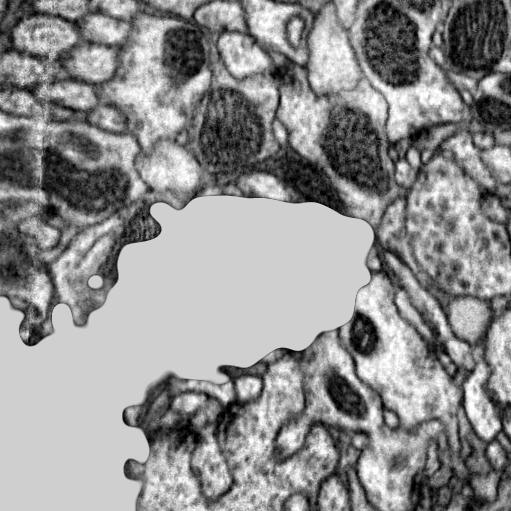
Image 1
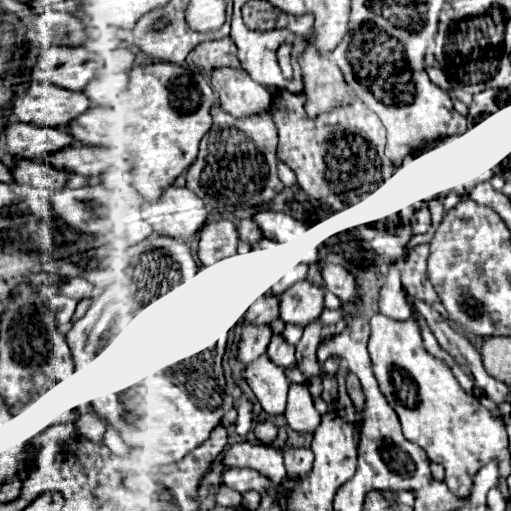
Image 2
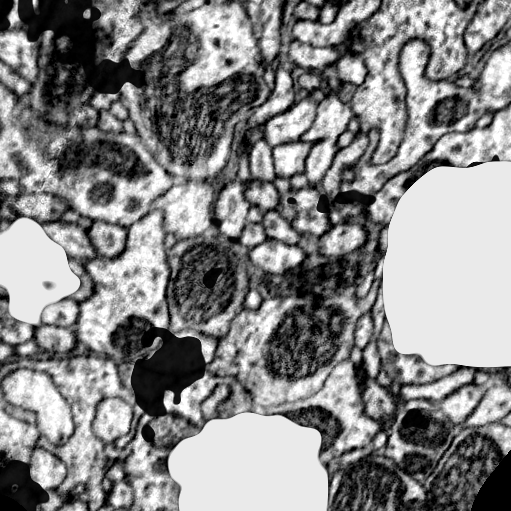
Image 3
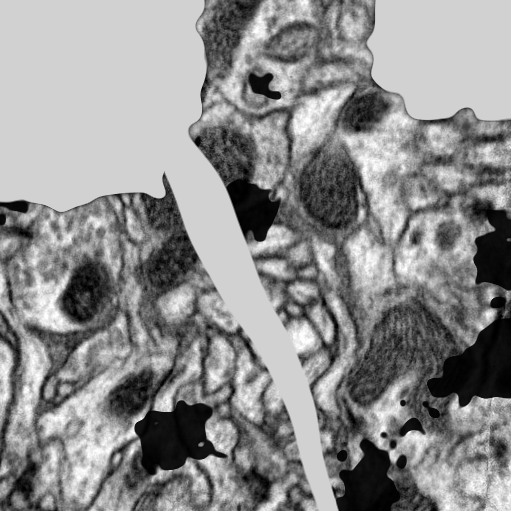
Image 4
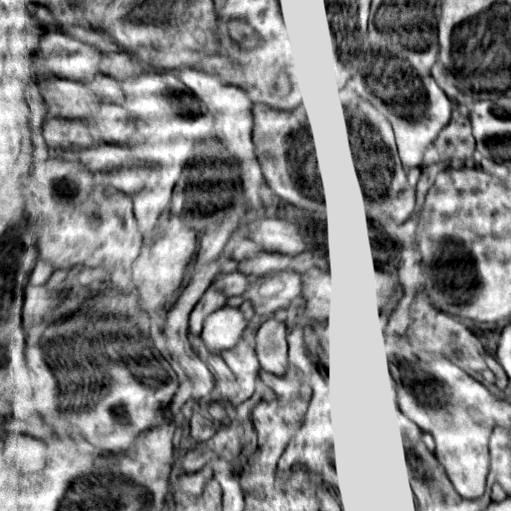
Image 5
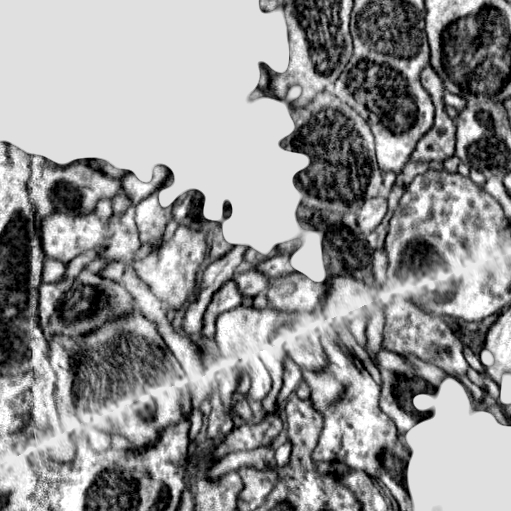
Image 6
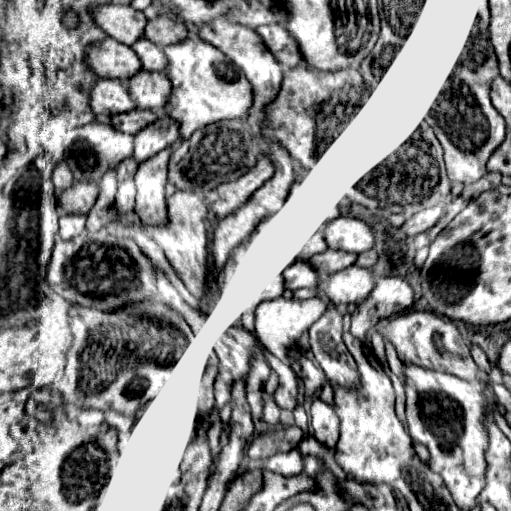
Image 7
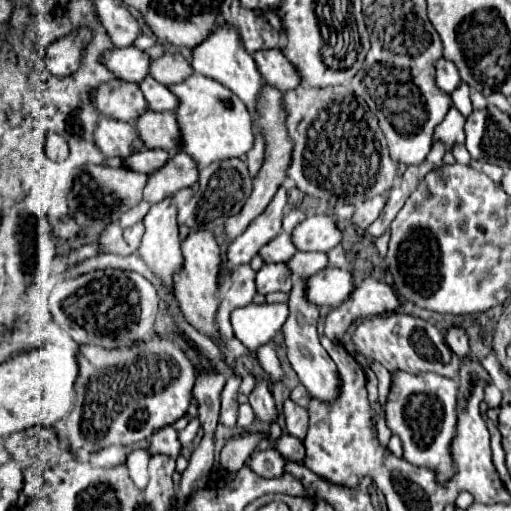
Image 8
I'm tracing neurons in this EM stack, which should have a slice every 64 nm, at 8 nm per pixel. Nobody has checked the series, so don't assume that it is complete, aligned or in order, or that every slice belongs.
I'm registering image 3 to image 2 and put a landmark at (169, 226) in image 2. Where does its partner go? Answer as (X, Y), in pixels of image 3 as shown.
(179, 198)

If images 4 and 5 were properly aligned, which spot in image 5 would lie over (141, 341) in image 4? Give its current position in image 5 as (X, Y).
(402, 322)

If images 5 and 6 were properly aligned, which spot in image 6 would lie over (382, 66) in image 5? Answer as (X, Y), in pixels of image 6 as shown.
(365, 71)

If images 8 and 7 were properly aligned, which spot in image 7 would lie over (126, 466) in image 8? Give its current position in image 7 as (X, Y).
(113, 432)

